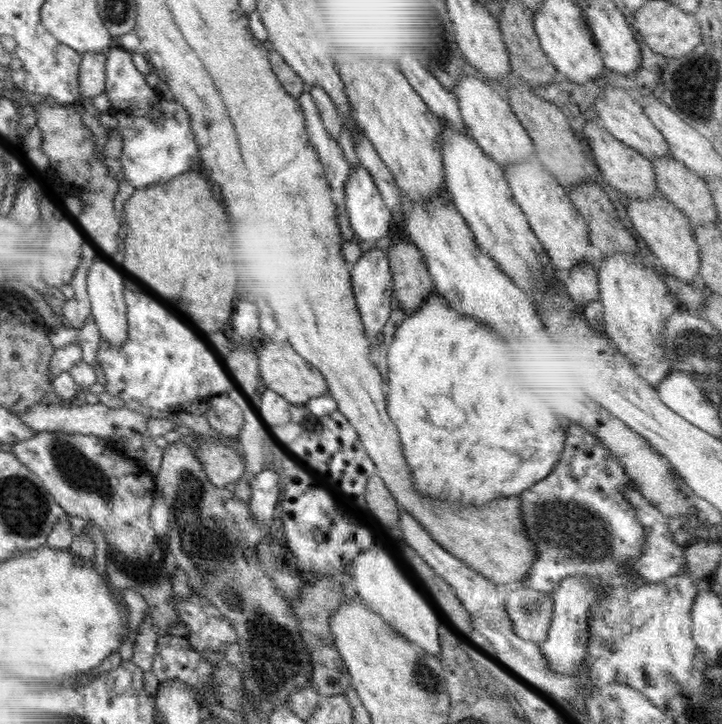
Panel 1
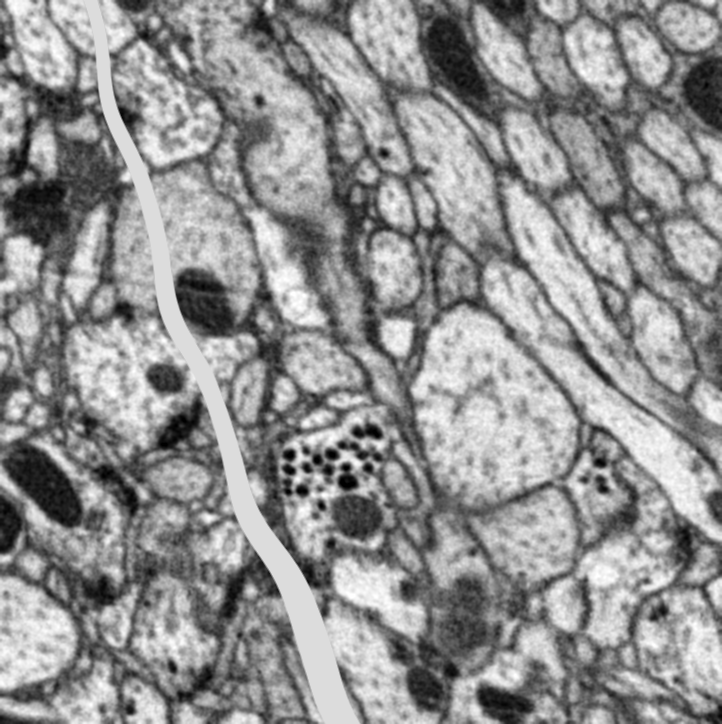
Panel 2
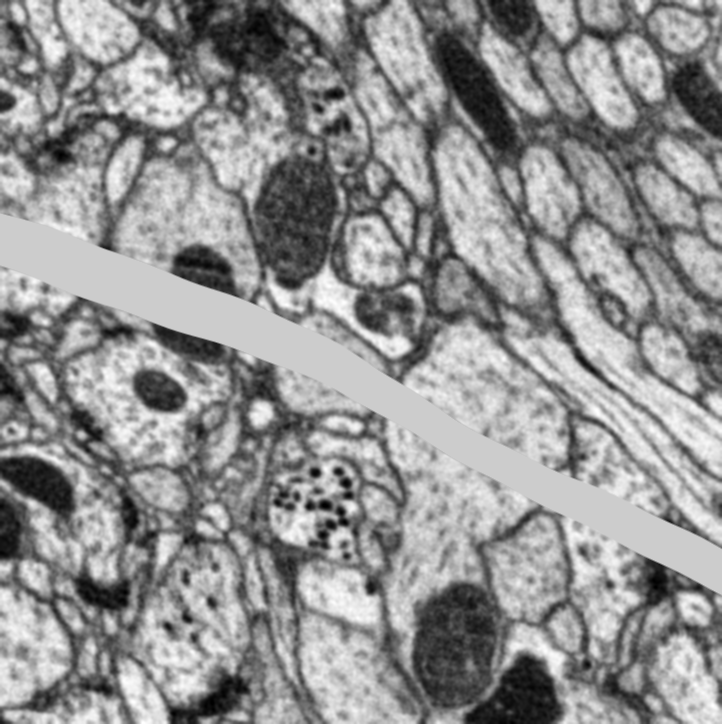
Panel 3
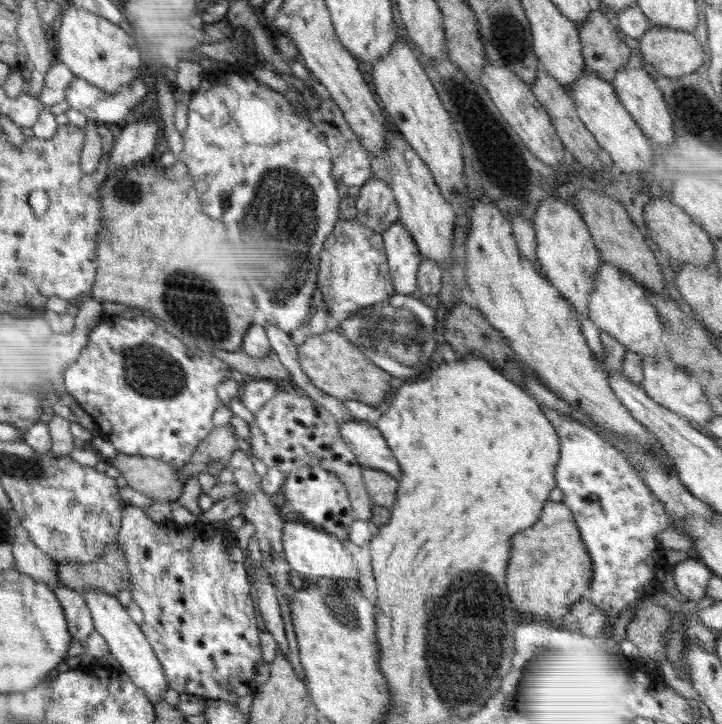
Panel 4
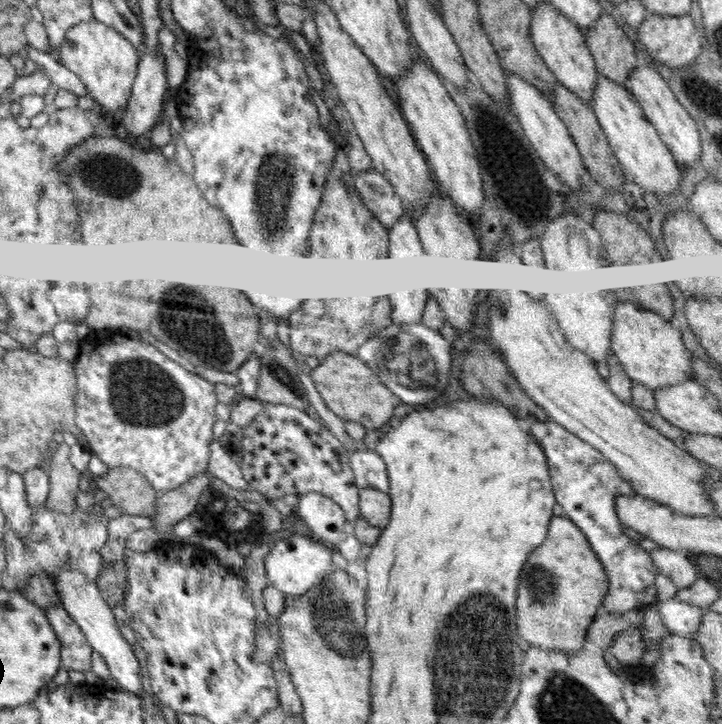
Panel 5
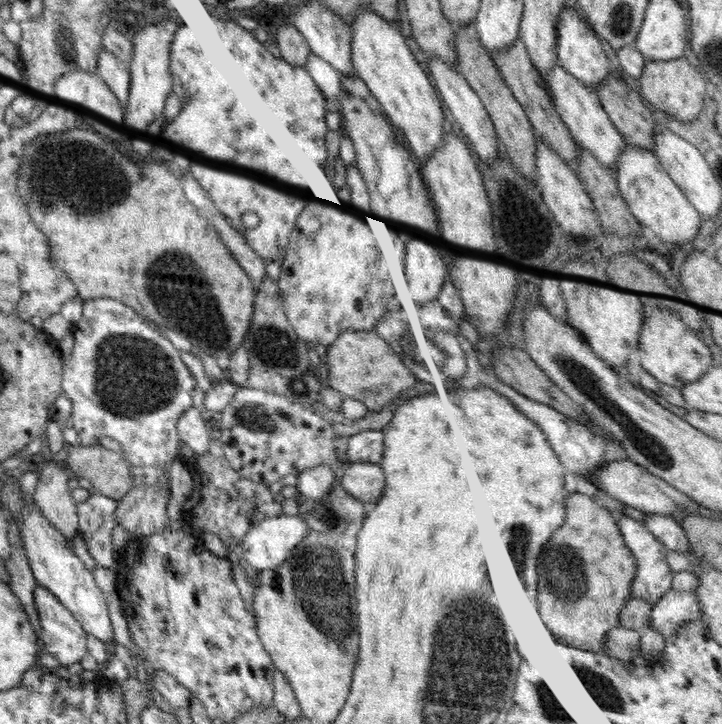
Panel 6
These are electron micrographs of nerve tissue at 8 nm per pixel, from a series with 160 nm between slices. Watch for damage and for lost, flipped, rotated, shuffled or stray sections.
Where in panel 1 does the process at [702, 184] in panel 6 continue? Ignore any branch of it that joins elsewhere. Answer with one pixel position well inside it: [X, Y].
[621, 53]

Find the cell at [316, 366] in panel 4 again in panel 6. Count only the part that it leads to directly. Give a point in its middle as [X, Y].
[363, 367]

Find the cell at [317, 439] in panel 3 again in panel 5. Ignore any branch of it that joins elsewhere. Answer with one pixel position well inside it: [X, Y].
[371, 472]

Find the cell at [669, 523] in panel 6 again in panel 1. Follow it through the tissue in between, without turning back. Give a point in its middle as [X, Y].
[712, 631]

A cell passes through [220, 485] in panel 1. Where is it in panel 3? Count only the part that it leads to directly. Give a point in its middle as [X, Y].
[161, 488]

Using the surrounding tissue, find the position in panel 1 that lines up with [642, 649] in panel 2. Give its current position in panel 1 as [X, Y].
[619, 665]

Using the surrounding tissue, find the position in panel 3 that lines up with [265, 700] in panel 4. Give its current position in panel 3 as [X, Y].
[257, 718]

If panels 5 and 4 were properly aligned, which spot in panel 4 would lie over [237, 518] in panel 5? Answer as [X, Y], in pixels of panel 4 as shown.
[237, 499]

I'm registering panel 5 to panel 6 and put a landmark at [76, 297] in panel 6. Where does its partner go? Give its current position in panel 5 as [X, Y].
[80, 323]

